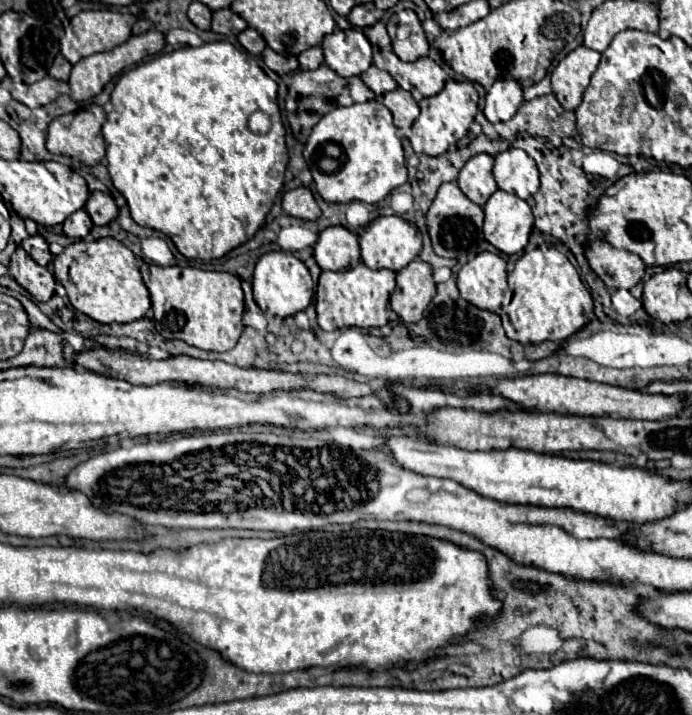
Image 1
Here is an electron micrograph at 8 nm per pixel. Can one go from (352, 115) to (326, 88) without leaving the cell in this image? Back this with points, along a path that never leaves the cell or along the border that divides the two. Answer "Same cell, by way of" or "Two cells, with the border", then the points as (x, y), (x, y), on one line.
Two cells, with the border (305, 144), (310, 137), (312, 128), (318, 124), (322, 116), (332, 112), (334, 108), (364, 103), (368, 100), (373, 100), (375, 97)

